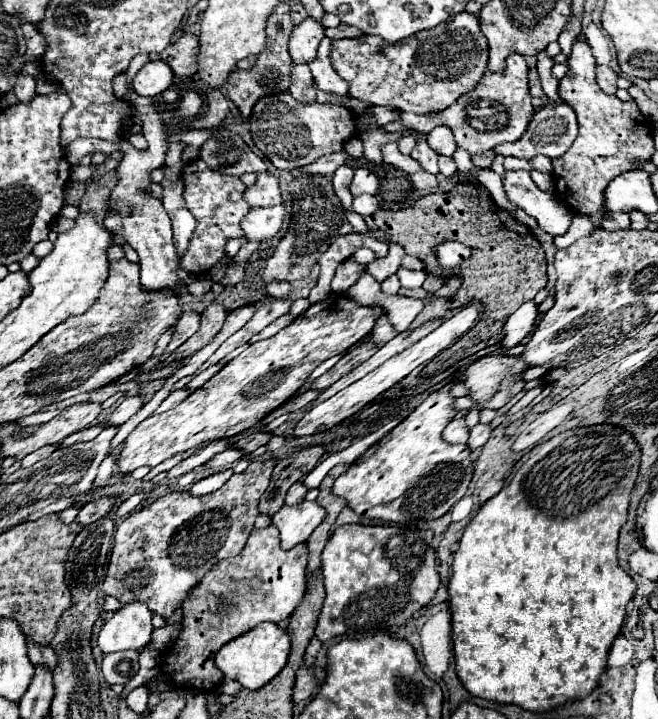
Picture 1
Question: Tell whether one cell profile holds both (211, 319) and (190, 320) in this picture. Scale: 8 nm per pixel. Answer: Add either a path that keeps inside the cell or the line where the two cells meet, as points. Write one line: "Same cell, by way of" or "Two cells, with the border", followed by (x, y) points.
Two cells, with the border (166, 360), (190, 337), (193, 337), (194, 333), (198, 332), (201, 325), (201, 312)

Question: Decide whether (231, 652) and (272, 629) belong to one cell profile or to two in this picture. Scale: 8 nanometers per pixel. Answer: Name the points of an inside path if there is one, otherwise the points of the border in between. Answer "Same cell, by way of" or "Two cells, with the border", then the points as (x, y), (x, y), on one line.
Same cell, by way of (262, 650)

